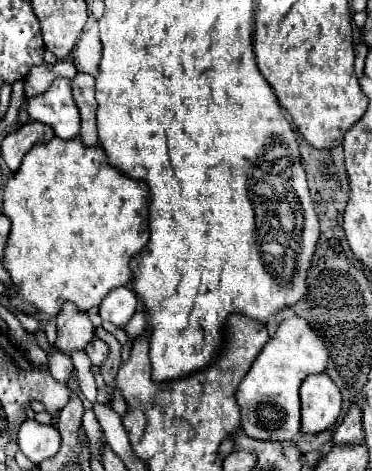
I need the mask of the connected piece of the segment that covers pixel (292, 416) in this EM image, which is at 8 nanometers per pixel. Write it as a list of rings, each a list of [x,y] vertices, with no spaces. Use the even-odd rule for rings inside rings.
[[[287,317],[253,361],[249,373],[237,389],[241,407],[241,427],[249,437],[293,443],[299,433],[299,387],[307,375],[323,373],[329,365],[325,341],[303,317]]]

